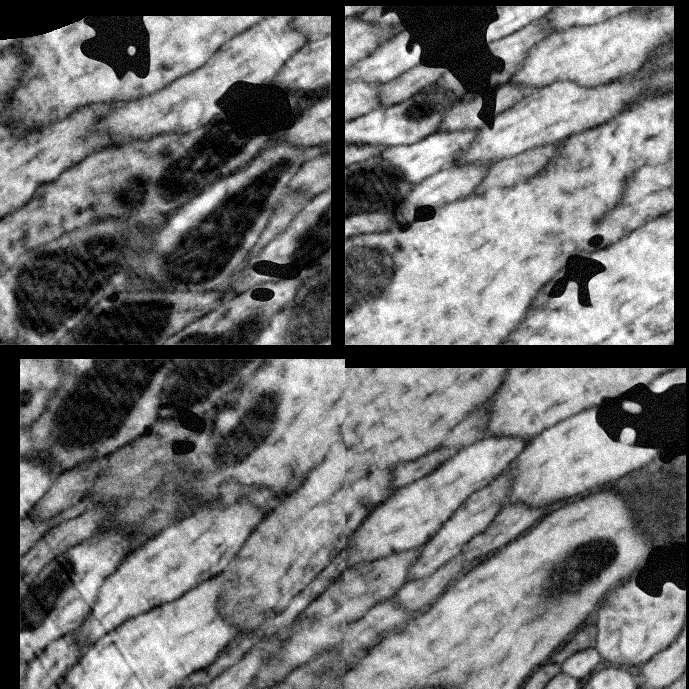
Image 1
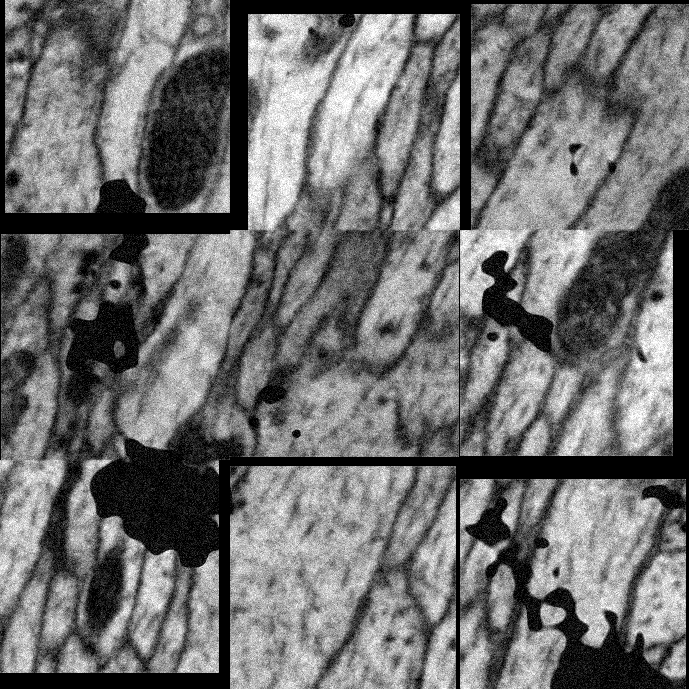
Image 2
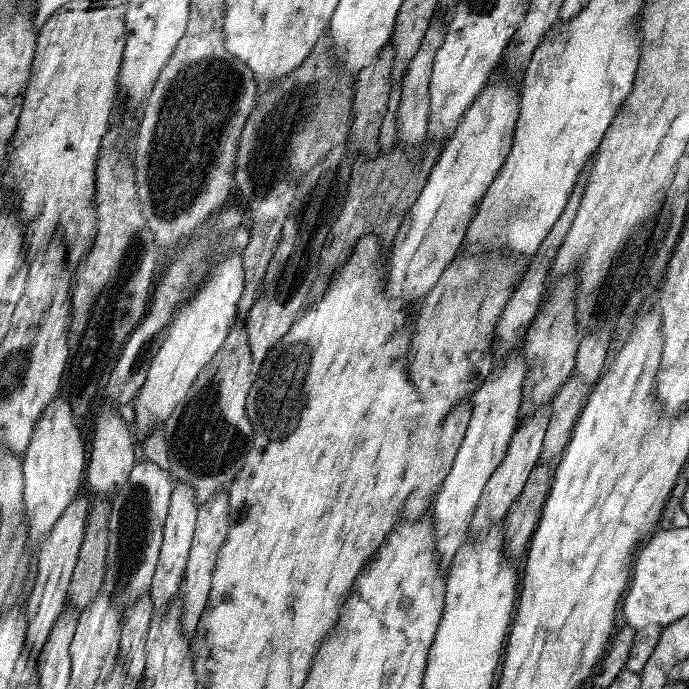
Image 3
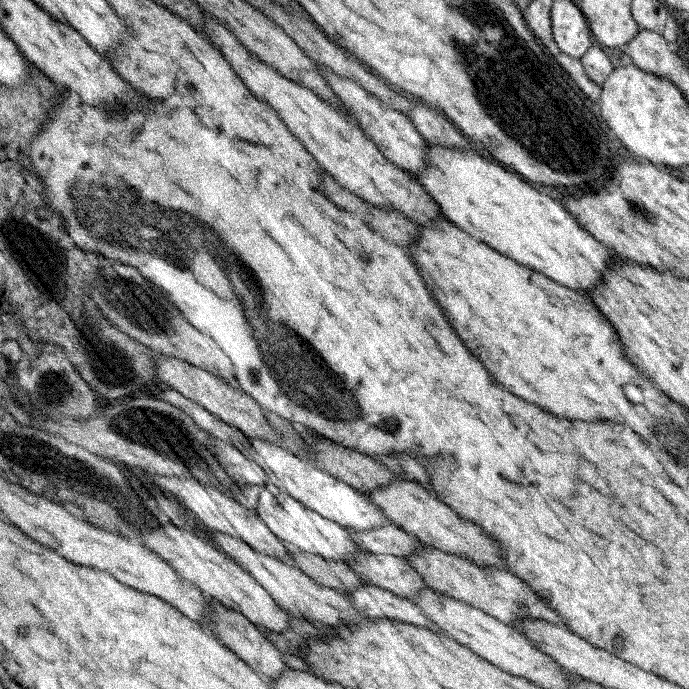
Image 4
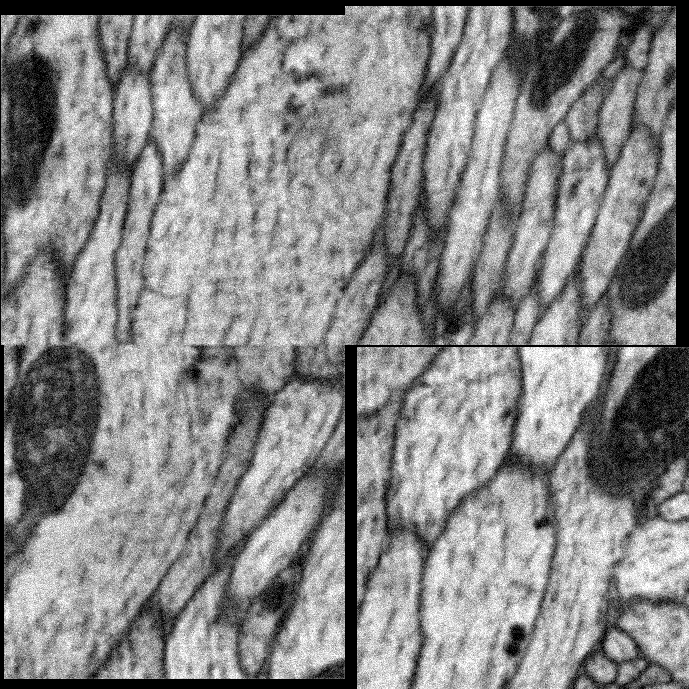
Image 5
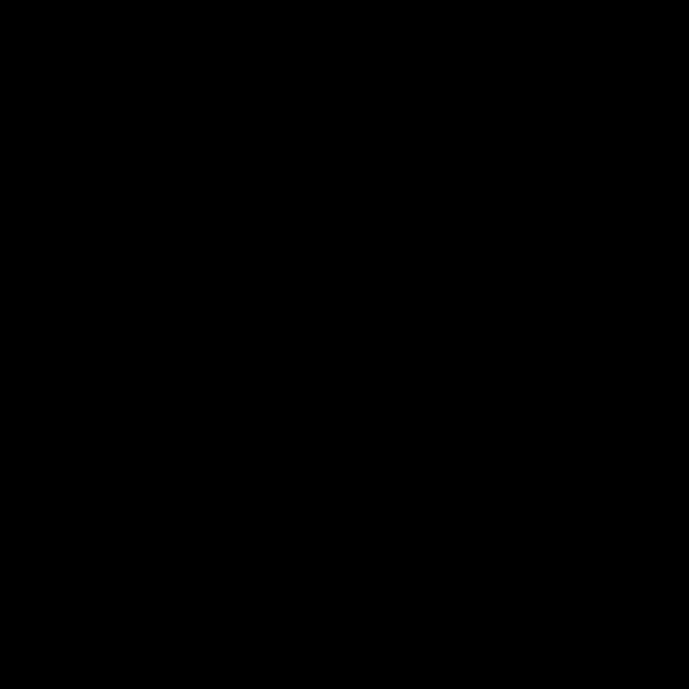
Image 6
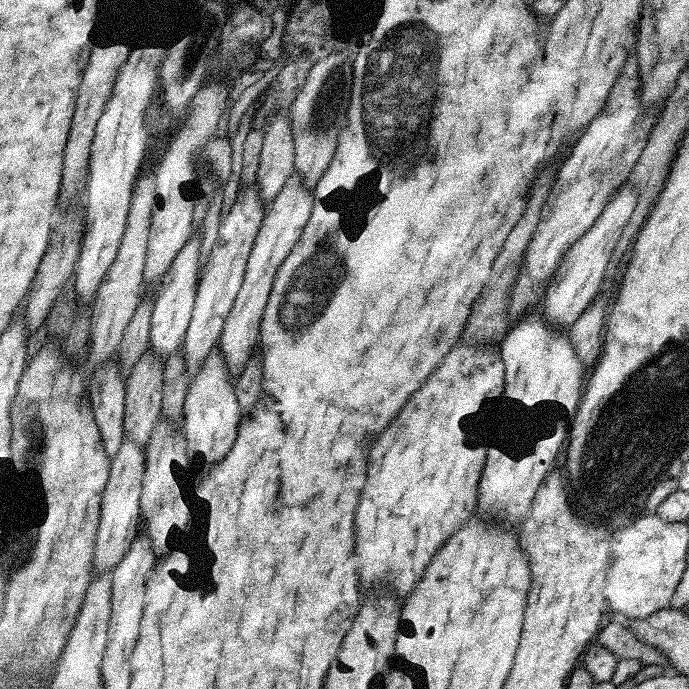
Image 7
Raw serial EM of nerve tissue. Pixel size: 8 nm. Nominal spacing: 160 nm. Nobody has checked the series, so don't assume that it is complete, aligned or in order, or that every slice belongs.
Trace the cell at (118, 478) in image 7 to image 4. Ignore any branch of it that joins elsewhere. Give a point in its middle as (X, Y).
(502, 644)

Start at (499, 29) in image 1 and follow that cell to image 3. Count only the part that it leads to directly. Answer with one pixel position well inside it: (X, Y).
(55, 670)

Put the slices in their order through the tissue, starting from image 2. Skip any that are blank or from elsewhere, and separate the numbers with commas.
2, 3, 1, 4, 7, 5

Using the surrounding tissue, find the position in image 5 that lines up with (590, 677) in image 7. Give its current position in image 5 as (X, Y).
(602, 679)

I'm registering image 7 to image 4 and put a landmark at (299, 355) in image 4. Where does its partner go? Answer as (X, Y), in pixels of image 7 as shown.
(322, 304)

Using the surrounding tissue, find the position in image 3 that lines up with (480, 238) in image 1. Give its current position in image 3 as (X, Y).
(275, 520)

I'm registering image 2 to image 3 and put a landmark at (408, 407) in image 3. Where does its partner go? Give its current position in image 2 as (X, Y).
(407, 404)

